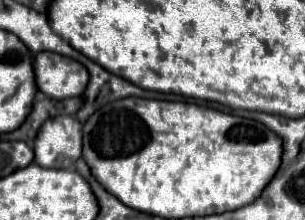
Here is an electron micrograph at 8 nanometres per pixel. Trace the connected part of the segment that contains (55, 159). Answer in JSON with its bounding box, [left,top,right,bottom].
[33,116,81,168]

